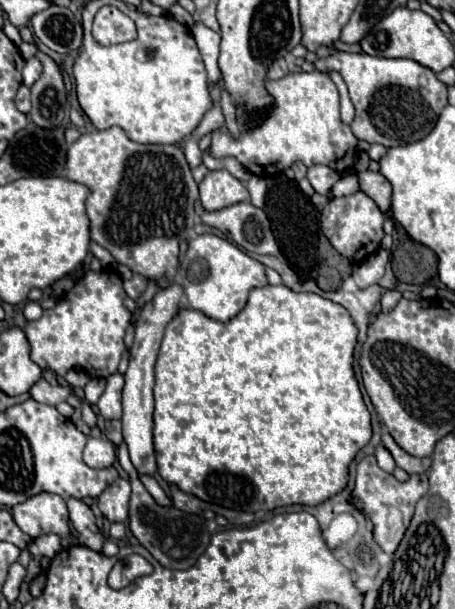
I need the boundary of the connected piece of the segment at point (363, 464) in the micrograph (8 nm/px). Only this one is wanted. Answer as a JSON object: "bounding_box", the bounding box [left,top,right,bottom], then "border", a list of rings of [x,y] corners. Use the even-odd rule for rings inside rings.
{"bounding_box":[352,455,428,555],"border":[[[374,455],[364,457],[358,463],[356,471],[358,471],[358,475],[356,475],[356,489],[354,489],[352,501],[372,521],[376,543],[382,547],[382,551],[392,555],[398,549],[398,545],[410,525],[410,519],[414,515],[414,507],[416,507],[418,499],[428,491],[428,477],[426,477],[426,473],[410,475],[410,479],[406,483],[400,483],[400,481],[396,481],[394,475],[390,475],[378,467]]]}

